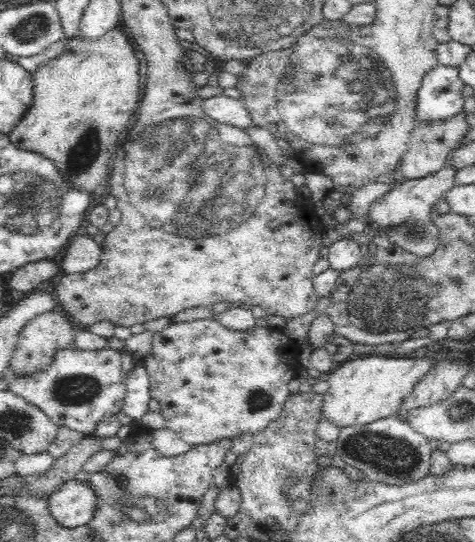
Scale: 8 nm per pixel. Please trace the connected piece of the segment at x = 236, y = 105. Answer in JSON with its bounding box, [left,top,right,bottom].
[203,95,254,130]

